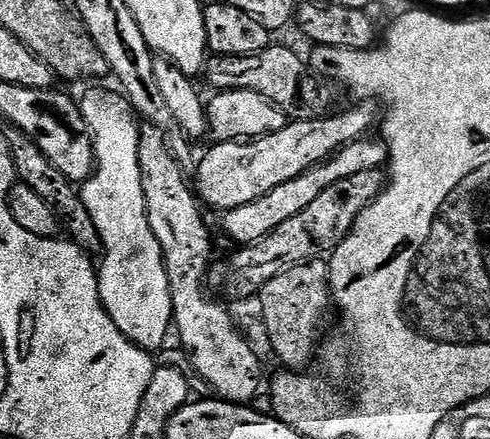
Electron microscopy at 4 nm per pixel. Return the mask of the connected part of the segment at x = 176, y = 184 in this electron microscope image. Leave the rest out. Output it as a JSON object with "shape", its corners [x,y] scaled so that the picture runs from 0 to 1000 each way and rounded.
{"shape":[[[296,278],[286,285],[284,305],[292,456],[308,528],[316,528],[316,547],[324,547],[333,574],[353,695],[351,740],[357,745],[357,761],[369,768],[369,788],[386,804],[386,825],[396,843],[392,850],[402,850],[443,895],[437,900],[449,913],[514,918],[514,907],[533,888],[533,825],[524,818],[514,784],[492,770],[465,702],[459,699],[465,695],[437,677],[422,649],[437,581],[433,583],[435,551],[427,544],[427,515],[410,490],[412,462],[388,417],[384,424],[371,371],[353,358],[339,298],[312,280]]]}

